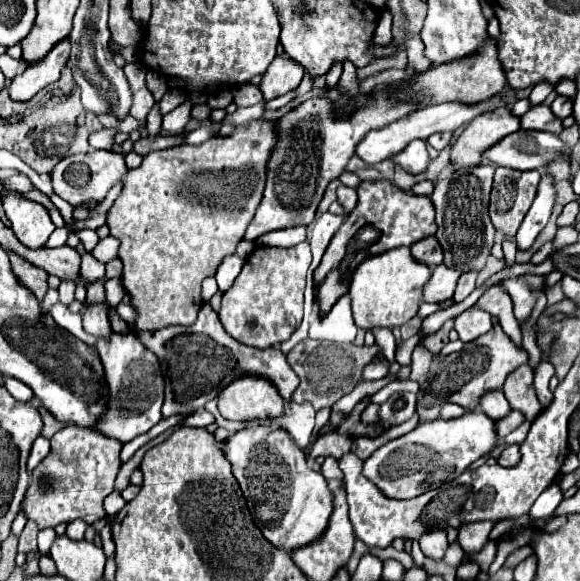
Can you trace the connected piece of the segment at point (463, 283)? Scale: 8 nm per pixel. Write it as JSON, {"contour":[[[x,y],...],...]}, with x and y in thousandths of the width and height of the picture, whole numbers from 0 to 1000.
{"contour":[[[800,468],[800,472],[793,475],[793,482],[790,482],[790,496],[786,496],[786,506],[783,506],[783,513],[779,513],[783,523],[797,520],[797,516],[817,499],[821,475],[824,475],[824,468]]]}

